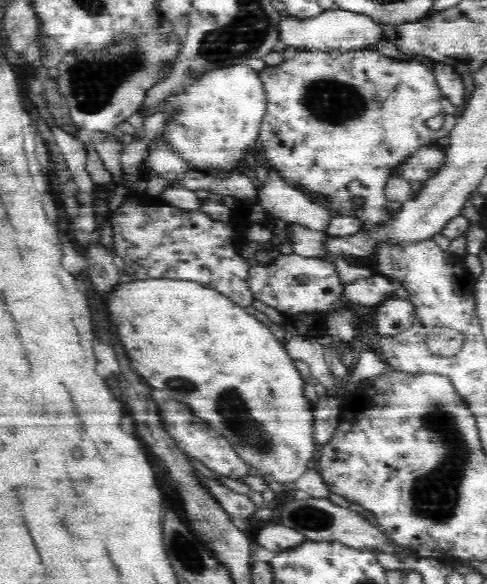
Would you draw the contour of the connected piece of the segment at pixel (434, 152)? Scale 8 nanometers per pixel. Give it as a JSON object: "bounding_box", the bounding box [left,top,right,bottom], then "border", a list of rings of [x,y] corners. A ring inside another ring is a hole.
{"bounding_box":[395,143,448,181],"border":[[[438,143],[428,144],[416,149],[406,160],[406,163],[403,166],[399,166],[399,170],[395,173],[400,173],[409,180],[428,181],[436,173],[439,173],[439,169],[446,163],[446,159],[448,159],[447,147],[443,147]]]}

